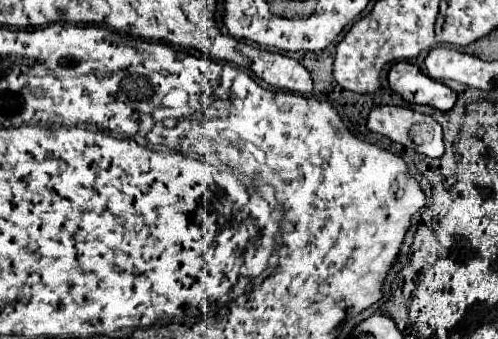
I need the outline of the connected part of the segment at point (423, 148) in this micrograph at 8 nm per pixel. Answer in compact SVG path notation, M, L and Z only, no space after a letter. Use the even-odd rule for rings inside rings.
M374 107L368 115L368 129L426 157L436 159L444 155L442 127L438 125L438 121L408 107Z

